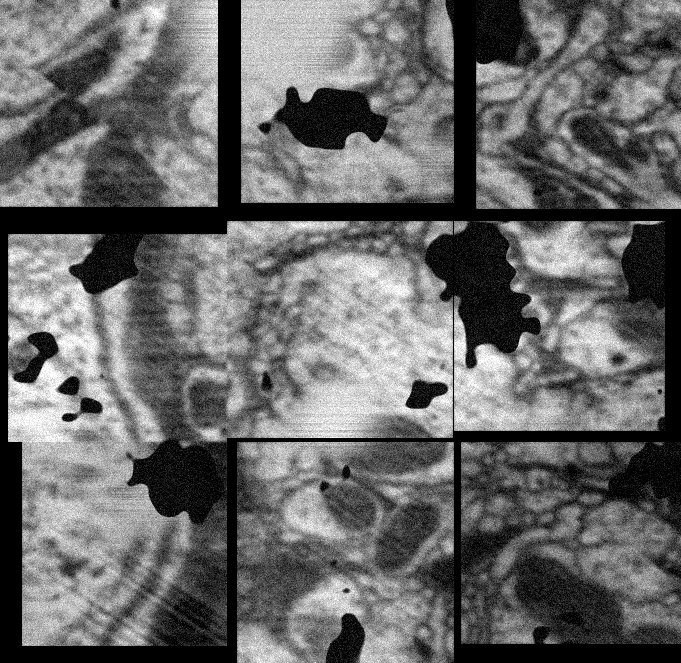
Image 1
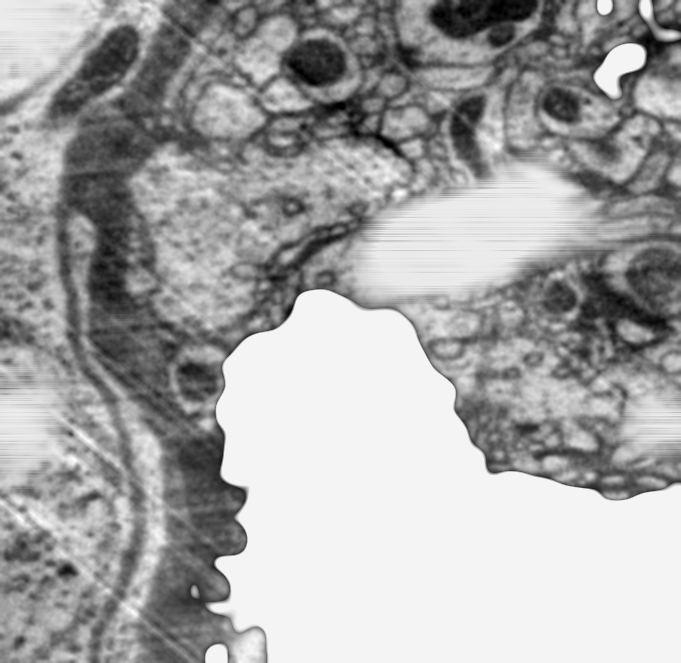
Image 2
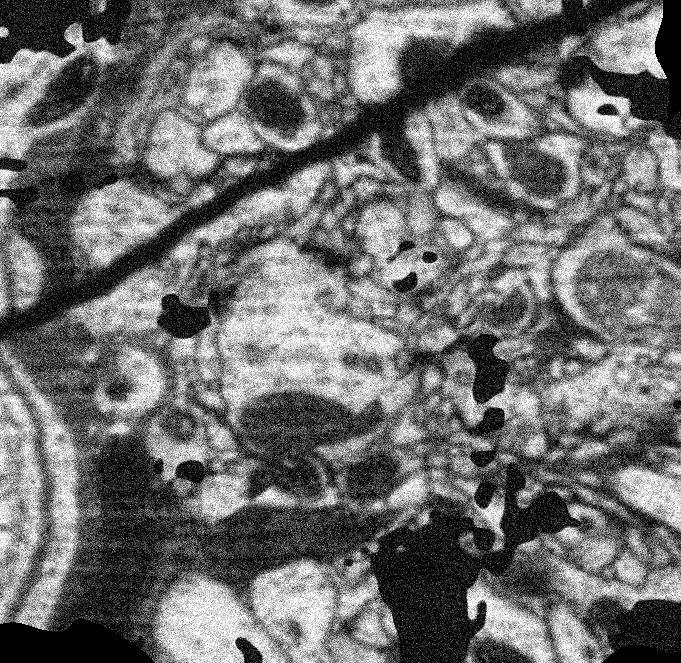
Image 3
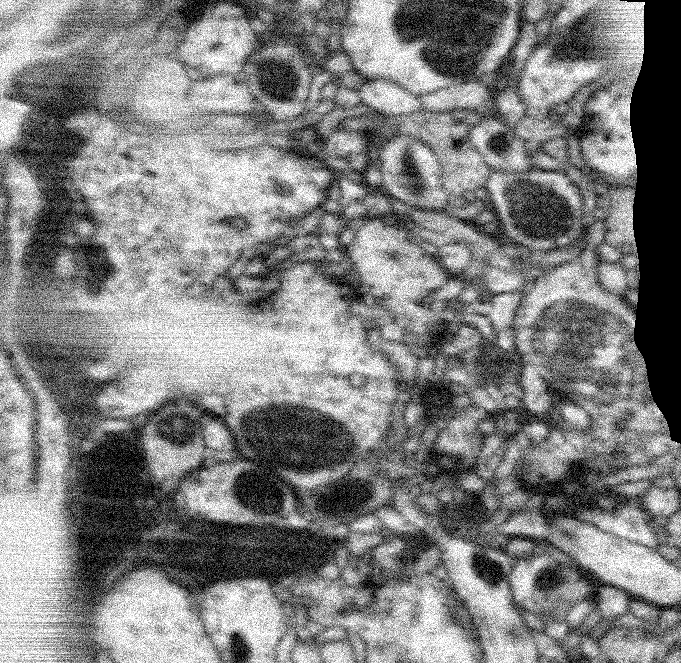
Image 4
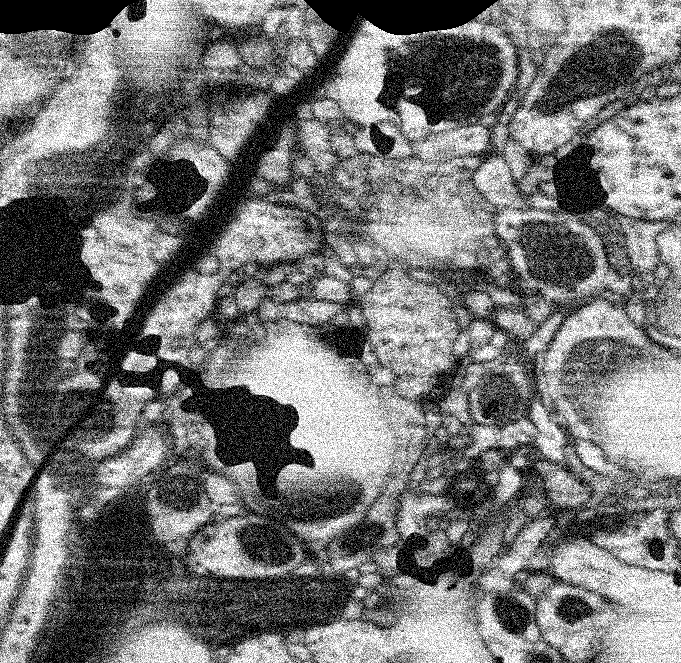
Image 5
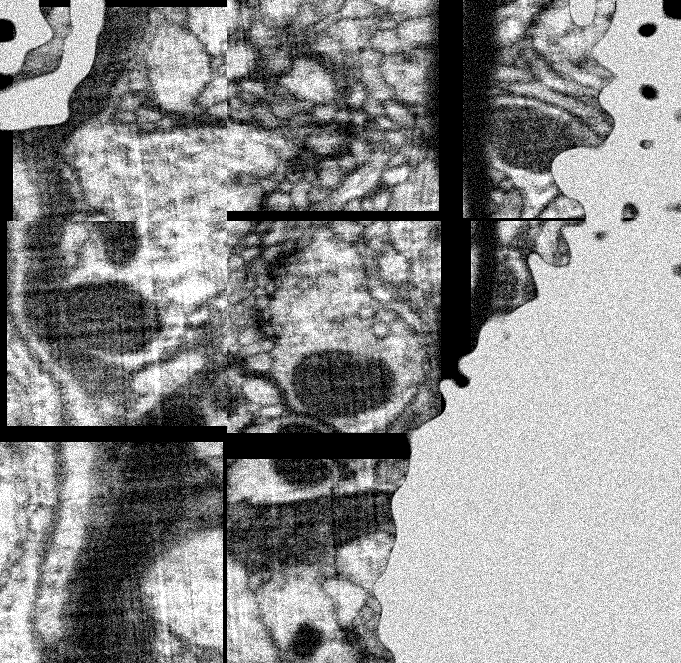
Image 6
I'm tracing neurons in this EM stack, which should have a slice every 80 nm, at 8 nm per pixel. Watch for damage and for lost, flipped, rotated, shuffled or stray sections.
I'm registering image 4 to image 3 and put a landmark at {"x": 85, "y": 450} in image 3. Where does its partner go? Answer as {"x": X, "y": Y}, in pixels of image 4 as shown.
{"x": 84, "y": 439}

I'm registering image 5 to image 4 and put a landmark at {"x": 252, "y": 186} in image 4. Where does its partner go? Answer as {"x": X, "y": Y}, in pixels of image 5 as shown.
{"x": 242, "y": 234}

